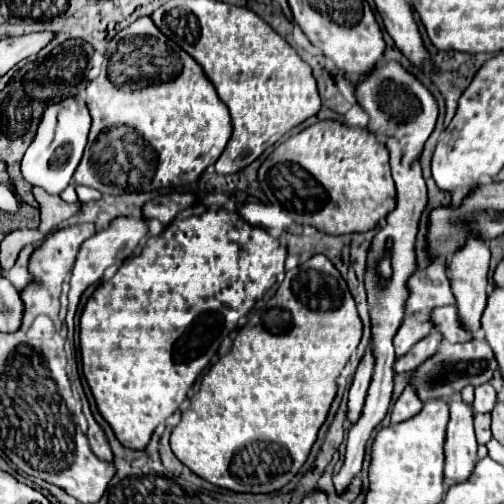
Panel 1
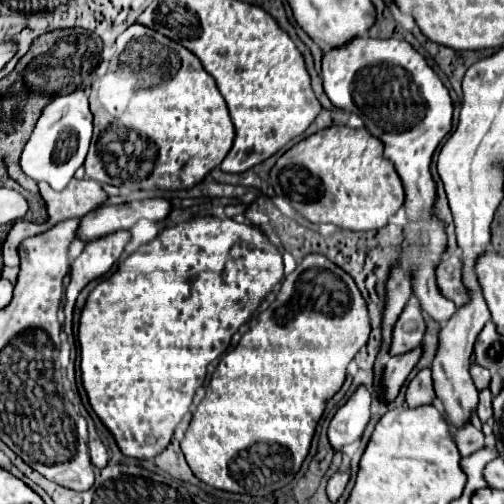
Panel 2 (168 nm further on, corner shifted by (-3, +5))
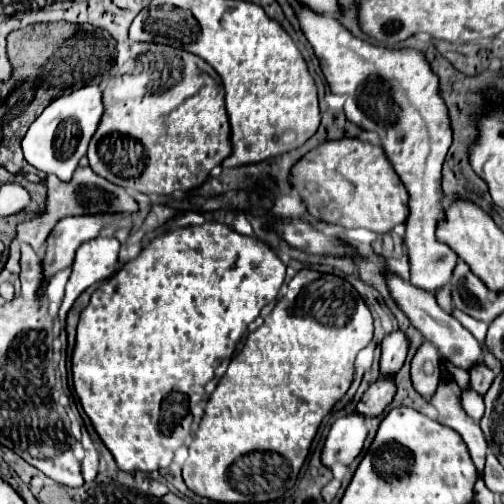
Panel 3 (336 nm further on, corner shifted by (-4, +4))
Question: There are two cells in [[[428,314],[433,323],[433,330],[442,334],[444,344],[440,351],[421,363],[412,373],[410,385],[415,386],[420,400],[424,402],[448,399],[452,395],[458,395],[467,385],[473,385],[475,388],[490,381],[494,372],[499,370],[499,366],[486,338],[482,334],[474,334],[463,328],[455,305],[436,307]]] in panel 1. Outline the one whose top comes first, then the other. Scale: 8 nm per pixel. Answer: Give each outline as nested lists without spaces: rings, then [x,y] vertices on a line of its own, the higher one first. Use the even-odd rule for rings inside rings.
[[[455,305],[436,307],[431,309],[428,314],[433,323],[433,330],[442,334],[444,342],[450,342],[450,344],[465,343],[475,335],[463,328]]]
[[[475,334],[470,341],[465,343],[444,342],[440,351],[414,370],[410,385],[415,386],[417,395],[423,402],[433,401],[432,399],[448,399],[452,395],[458,395],[467,385],[473,385],[475,388],[481,383],[490,381],[497,370],[499,366],[492,347],[482,334]]]

